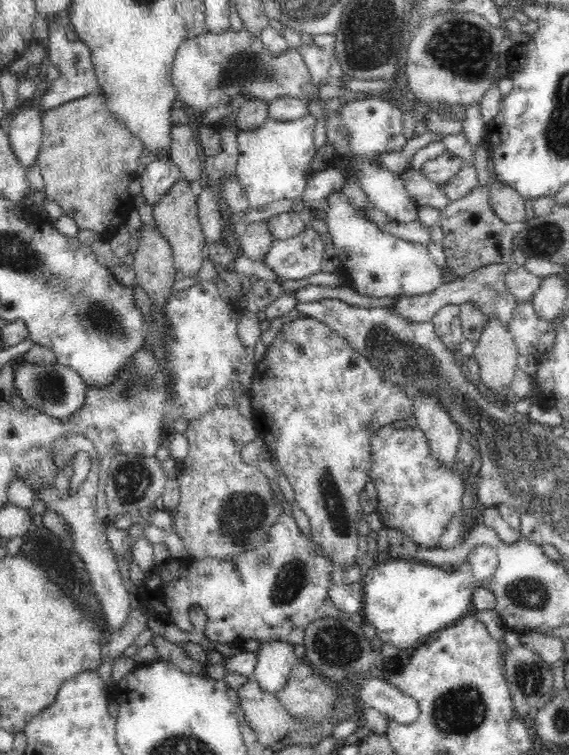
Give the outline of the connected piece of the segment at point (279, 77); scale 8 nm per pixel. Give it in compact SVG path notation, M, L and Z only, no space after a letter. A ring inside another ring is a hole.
M245 27L240 32L230 31L220 35L207 31L184 40L175 52L171 78L177 93L177 100L182 101L186 106L192 106L197 113L219 102L230 103L238 96L262 100L268 105L286 96L311 101L318 98L320 88L311 78L310 71L298 49L289 48L280 56L274 56L262 44L259 35L253 35Z

